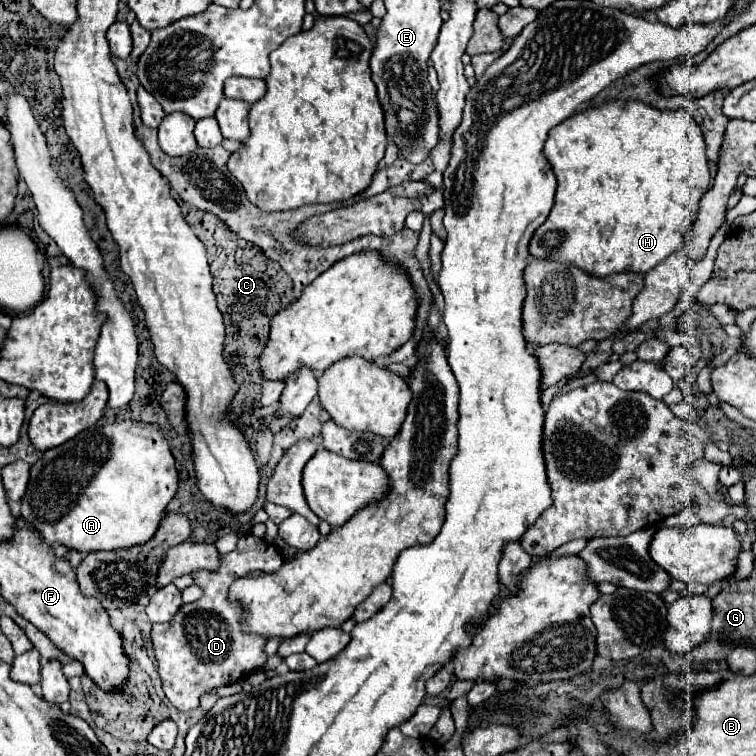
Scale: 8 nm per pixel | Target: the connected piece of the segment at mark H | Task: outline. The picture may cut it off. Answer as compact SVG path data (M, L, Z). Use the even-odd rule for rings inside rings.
M611 100L611 102L605 102L601 106L583 110L579 114L573 114L573 116L565 118L561 124L557 124L549 132L549 138L545 142L545 154L547 154L547 160L551 162L553 170L555 170L559 186L557 186L555 204L551 208L551 214L545 220L545 224L535 230L535 234L531 238L531 244L529 244L529 252L535 258L551 258L551 260L557 260L557 262L571 262L571 264L579 266L581 270L585 270L587 274L595 274L595 276L607 276L607 274L613 274L613 272L627 272L627 270L645 274L655 264L665 260L671 252L679 250L683 246L685 230L697 218L699 200L707 192L709 180L711 180L709 164L707 164L707 156L705 156L705 140L703 140L703 134L701 134L697 122L691 118L691 114L683 108L657 110L657 108L653 108L645 102L639 102L639 100Z

